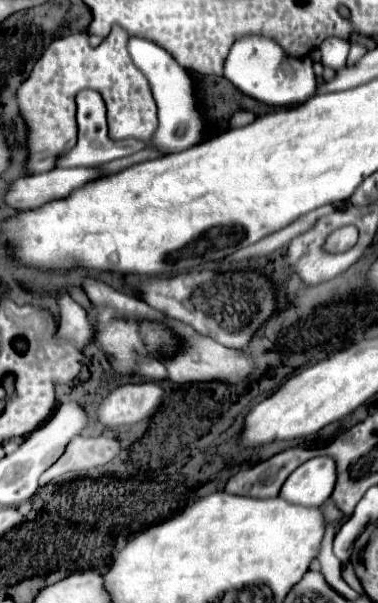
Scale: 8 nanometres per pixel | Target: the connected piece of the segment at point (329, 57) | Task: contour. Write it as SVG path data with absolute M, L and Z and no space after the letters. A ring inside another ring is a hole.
M328 38L320 44L320 52L322 52L322 64L332 68L332 70L342 70L346 66L346 56L348 56L350 44L346 40L340 38Z

